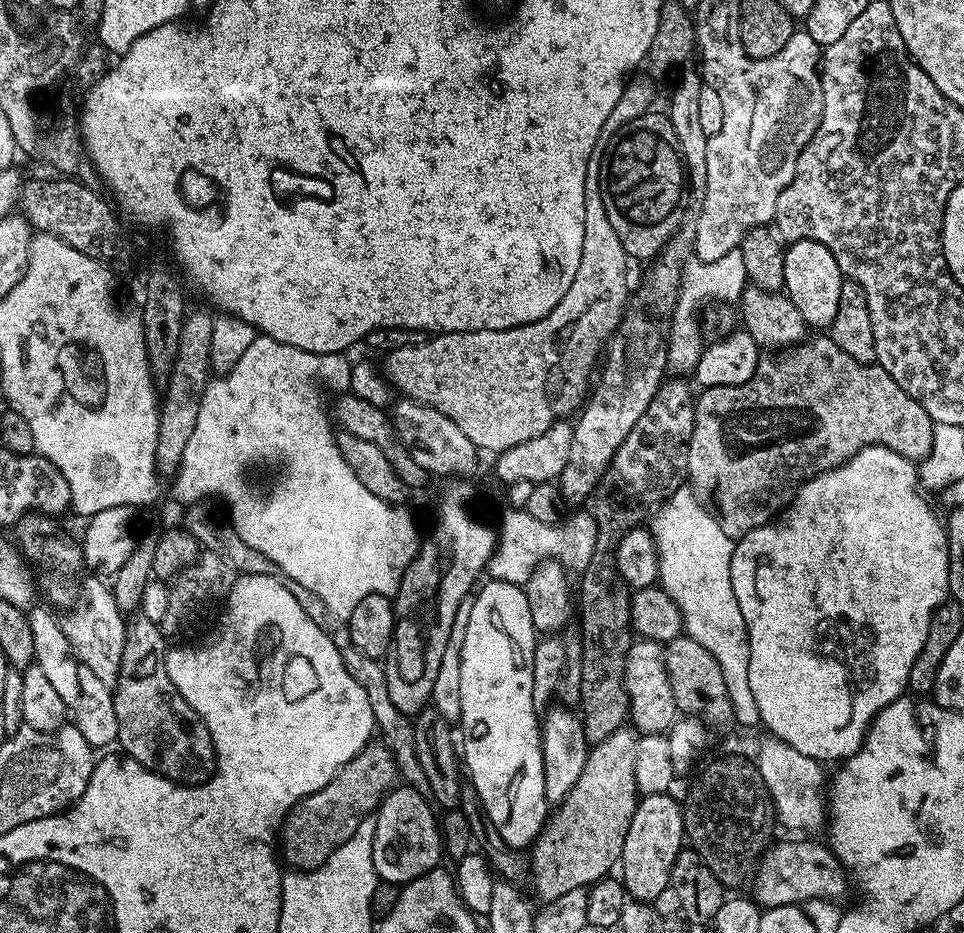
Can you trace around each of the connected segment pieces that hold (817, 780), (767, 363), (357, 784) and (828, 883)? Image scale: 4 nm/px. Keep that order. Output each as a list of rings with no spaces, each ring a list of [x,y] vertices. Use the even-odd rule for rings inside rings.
[[[769,735],[760,744],[754,755],[754,763],[762,774],[762,782],[772,795],[772,805],[776,807],[779,827],[789,828],[792,834],[816,834],[826,824],[826,776],[825,765],[806,754],[798,754],[794,746],[782,742],[777,736]]]
[[[812,335],[779,354],[761,355],[756,372],[752,379],[746,381],[745,384],[705,388],[695,397],[694,430],[690,434],[688,443],[687,479],[690,481],[692,492],[696,495],[696,501],[715,518],[718,526],[722,526],[722,534],[726,534],[734,542],[741,536],[750,534],[750,530],[769,523],[796,495],[801,484],[818,474],[828,472],[831,468],[836,468],[839,464],[845,464],[854,454],[858,454],[858,450],[877,444],[883,448],[894,450],[913,462],[923,460],[931,450],[933,420],[926,414],[926,410],[922,410],[922,406],[917,400],[910,398],[910,394],[906,394],[906,390],[902,390],[902,386],[898,386],[898,382],[894,382],[894,378],[890,378],[890,374],[881,364],[863,364],[850,358],[850,354],[846,354],[846,350],[838,350],[831,335]]]
[[[376,743],[367,744],[358,755],[350,758],[350,762],[336,771],[334,778],[326,782],[322,790],[299,800],[284,817],[278,833],[278,844],[285,865],[296,870],[320,868],[326,862],[329,849],[335,847],[335,842],[342,841],[349,833],[353,833],[368,808],[372,808],[372,805],[379,806],[389,789],[397,783],[397,762],[392,749],[383,743]]]
[[[796,838],[791,844],[784,840],[773,843],[768,851],[758,861],[758,875],[751,881],[751,899],[760,905],[761,909],[774,906],[795,904],[805,905],[810,899],[826,899],[835,902],[842,901],[850,888],[850,877],[840,859],[832,853],[832,849],[823,843],[815,844],[812,838]]]

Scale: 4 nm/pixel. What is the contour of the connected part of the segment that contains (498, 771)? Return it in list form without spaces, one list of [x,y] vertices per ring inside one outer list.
[[[493,579],[487,583],[481,583],[475,593],[470,622],[466,622],[466,638],[462,638],[462,714],[459,718],[459,723],[464,724],[462,752],[468,755],[468,764],[472,767],[470,782],[480,795],[483,815],[510,847],[524,850],[535,844],[550,815],[550,805],[544,797],[541,721],[534,706],[532,655],[538,633],[532,624],[530,604],[521,585]]]

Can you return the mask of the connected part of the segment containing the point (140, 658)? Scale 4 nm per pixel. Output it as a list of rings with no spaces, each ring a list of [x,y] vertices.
[[[142,614],[126,627],[126,638],[122,646],[120,673],[116,676],[114,691],[114,714],[118,714],[118,734],[116,739],[123,755],[134,758],[159,776],[173,780],[175,784],[203,784],[216,771],[216,748],[212,745],[212,735],[196,711],[178,694],[170,674],[166,674],[166,637],[160,625],[150,622]]]

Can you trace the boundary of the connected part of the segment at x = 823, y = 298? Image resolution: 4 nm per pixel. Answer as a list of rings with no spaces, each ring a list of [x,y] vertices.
[[[794,240],[784,248],[784,286],[783,291],[798,306],[798,314],[802,314],[805,325],[816,330],[824,330],[834,322],[834,314],[838,314],[838,294],[842,294],[842,286],[846,277],[841,272],[834,254],[822,242],[813,240]]]

